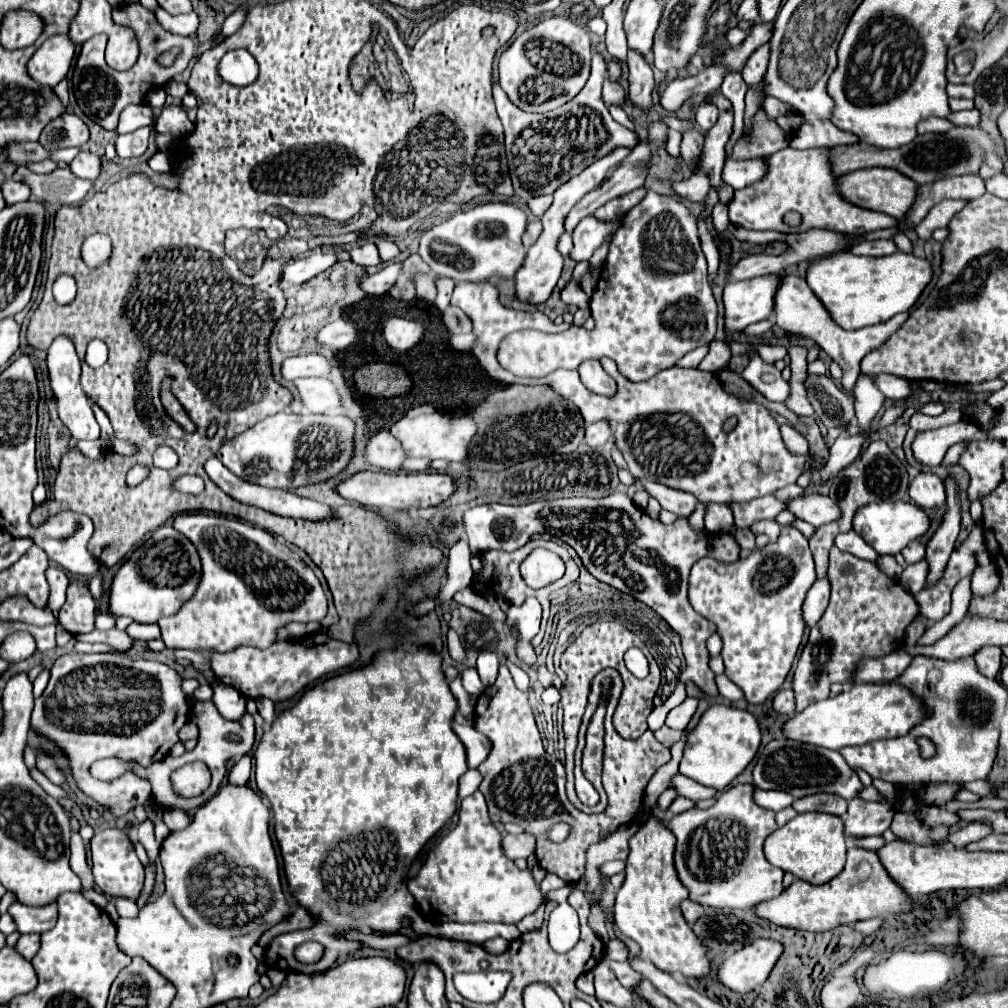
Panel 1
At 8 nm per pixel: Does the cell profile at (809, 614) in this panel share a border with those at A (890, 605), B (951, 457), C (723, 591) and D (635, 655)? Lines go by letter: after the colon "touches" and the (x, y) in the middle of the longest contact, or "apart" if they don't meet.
A: touches (827, 604)
B: apart
C: touches (803, 602)
D: apart

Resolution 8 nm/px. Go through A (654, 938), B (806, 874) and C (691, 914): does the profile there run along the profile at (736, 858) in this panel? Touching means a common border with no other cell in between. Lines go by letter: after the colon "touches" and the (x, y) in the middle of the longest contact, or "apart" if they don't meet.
A: touches (673, 859)
B: touches (765, 854)
C: touches (696, 902)

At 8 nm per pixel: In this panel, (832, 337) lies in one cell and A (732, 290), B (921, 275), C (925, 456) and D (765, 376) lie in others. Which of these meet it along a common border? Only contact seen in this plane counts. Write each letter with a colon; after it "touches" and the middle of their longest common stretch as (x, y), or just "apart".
A: touches (775, 295)
B: touches (837, 322)
C: apart
D: apart

